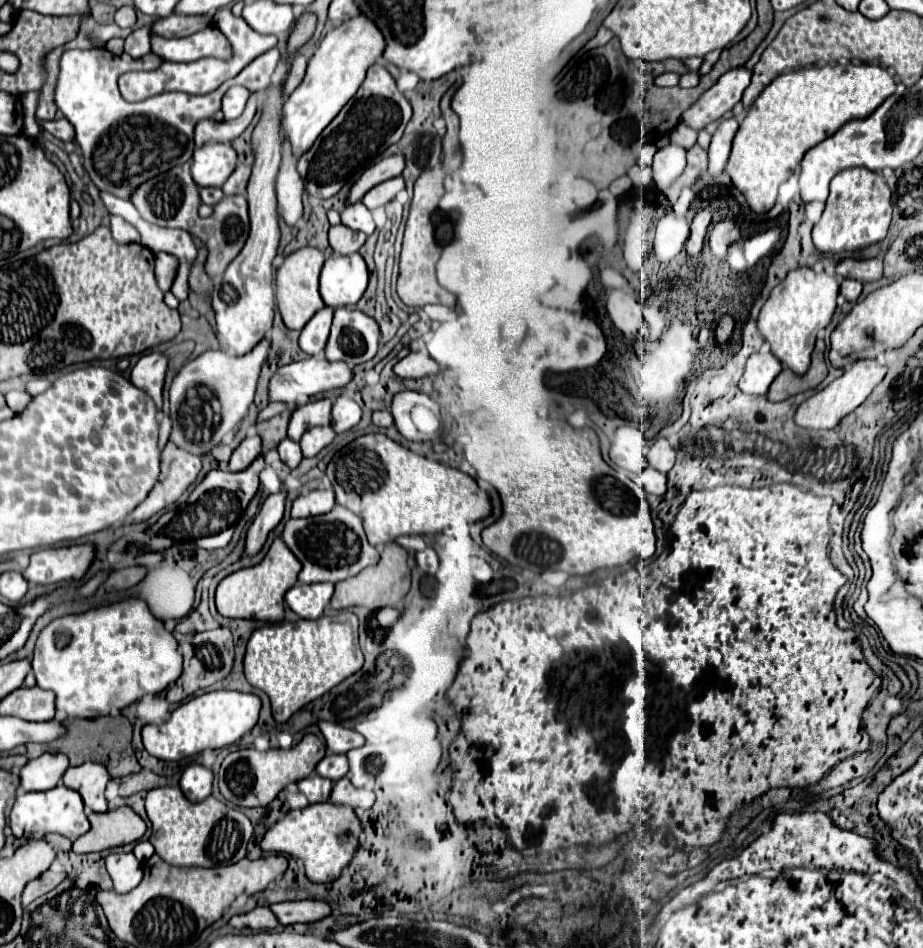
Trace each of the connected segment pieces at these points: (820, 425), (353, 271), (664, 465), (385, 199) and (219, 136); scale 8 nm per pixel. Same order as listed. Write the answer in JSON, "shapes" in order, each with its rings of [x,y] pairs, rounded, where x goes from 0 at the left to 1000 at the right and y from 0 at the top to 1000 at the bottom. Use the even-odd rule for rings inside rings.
{"shapes":[[[[948,379],[928,381],[920,391],[915,391],[900,406],[896,406],[894,410],[889,410],[887,415],[876,419],[874,423],[870,423],[861,434],[861,440],[859,440],[861,446],[866,450],[874,450],[874,453],[902,453],[902,450],[907,450],[915,438],[924,436],[944,417],[944,412],[950,408],[950,404],[954,404],[954,400],[959,398],[959,391],[961,389],[954,387]]],[[[389,267],[359,269],[352,273],[346,292],[348,315],[359,324],[382,322],[395,309],[400,294],[398,280]]],[[[712,461],[703,474],[703,491],[716,499],[723,499],[731,488],[731,476],[720,461]]],[[[426,187],[421,191],[415,191],[413,195],[406,195],[404,199],[400,199],[400,204],[395,204],[393,208],[393,216],[398,220],[408,220],[408,218],[415,218],[417,214],[421,214],[434,199],[439,199],[439,193],[437,193],[437,187]]],[[[272,98],[272,104],[268,107],[263,121],[252,128],[233,128],[233,126],[216,128],[211,134],[211,153],[218,155],[222,151],[250,151],[252,147],[257,147],[268,136],[276,121],[278,100],[281,98]]]]}

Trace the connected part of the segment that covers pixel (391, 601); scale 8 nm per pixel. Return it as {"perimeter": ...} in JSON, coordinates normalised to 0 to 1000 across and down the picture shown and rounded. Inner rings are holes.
{"perimeter":[[[419,573],[413,592],[400,600],[393,600],[387,609],[380,609],[378,613],[369,613],[363,617],[363,626],[359,630],[361,642],[376,642],[382,638],[393,638],[400,642],[413,642],[413,640],[428,640],[443,623],[445,619],[445,600],[441,596],[441,581],[430,573]]]}

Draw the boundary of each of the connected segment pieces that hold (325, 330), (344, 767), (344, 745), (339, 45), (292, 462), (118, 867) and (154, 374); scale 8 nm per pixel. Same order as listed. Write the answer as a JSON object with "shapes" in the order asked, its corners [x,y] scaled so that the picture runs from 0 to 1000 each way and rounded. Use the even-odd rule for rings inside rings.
{"shapes":[[[[350,324],[335,336],[330,347],[326,347],[324,366],[333,374],[339,374],[339,377],[350,374],[350,368],[352,368],[352,362],[354,362],[354,355],[356,355],[359,336],[361,336],[361,326]]],[[[354,796],[346,803],[343,811],[341,811],[348,820],[359,822],[359,824],[367,824],[369,820],[376,818],[378,807],[376,807],[376,799],[374,796]]],[[[346,761],[346,769],[354,782],[356,792],[361,792],[361,794],[376,794],[378,790],[387,790],[395,784],[395,780],[385,769],[369,767],[365,763]]],[[[393,14],[382,18],[382,22],[372,22],[369,26],[361,28],[348,41],[346,52],[335,64],[328,88],[311,102],[307,111],[307,142],[315,149],[320,166],[330,161],[339,153],[346,140],[385,100],[385,96],[395,83],[395,75],[415,58],[415,52],[415,35]]],[[[309,461],[304,467],[302,467],[300,476],[302,476],[304,486],[307,486],[307,488],[309,488],[313,495],[320,495],[320,493],[326,488],[326,484],[328,484],[324,467],[320,467],[320,465],[311,463],[311,461]]],[[[120,900],[116,904],[116,919],[122,927],[122,938],[127,942],[140,942],[155,927],[153,912],[144,900]]],[[[164,372],[151,379],[151,383],[142,389],[142,402],[148,406],[148,410],[161,415],[166,419],[166,425],[170,431],[174,431],[174,412],[177,412],[177,400],[181,391],[181,377],[174,372]]]]}

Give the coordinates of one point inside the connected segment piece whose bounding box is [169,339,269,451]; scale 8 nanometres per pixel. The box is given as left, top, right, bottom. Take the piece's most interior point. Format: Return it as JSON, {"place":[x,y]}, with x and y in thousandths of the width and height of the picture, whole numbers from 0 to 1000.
{"place":[251,401]}

